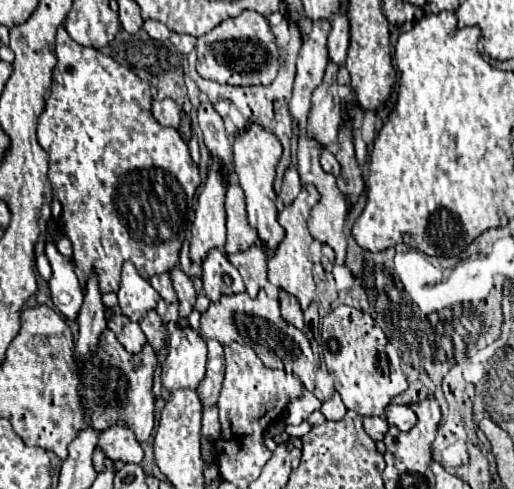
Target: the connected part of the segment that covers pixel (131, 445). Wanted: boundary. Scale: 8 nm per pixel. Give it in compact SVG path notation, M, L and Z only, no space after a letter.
M113 425L107 431L99 435L97 443L105 457L113 461L123 461L123 463L141 463L143 459L143 449L139 441L135 439L135 433L125 427L125 425Z

